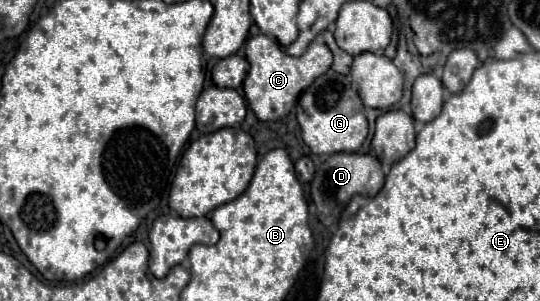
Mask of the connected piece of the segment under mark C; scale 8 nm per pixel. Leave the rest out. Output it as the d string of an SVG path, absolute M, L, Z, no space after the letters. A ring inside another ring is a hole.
M267 35L251 37L245 45L245 53L247 53L247 61L251 65L249 73L245 77L245 83L243 83L245 99L247 99L249 107L253 109L253 113L257 115L257 119L261 119L261 121L275 121L275 119L285 117L297 103L301 91L307 89L317 77L325 75L333 63L333 55L327 45L313 41L301 57L291 57L291 55L283 53L277 47L277 43L273 39L269 39Z

